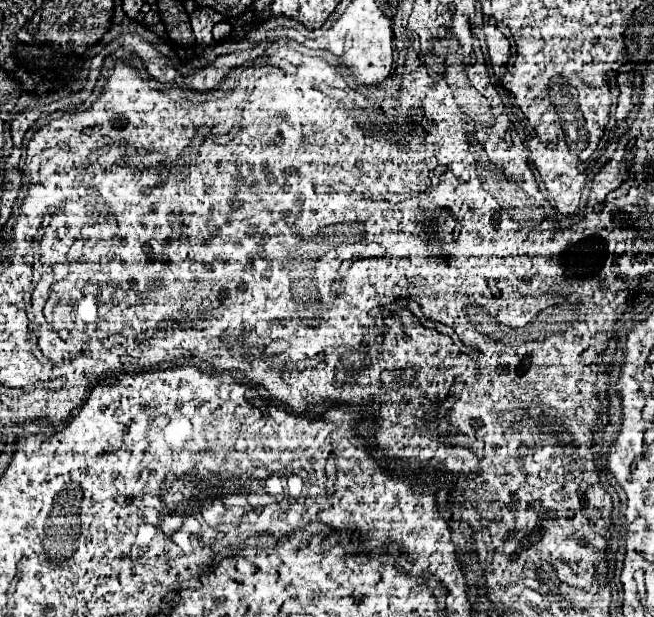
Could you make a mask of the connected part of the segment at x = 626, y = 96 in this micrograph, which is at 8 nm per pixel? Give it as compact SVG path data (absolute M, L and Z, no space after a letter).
M625 85L621 86L621 94L618 98L618 104L616 108L616 118L617 121L622 123L628 116L628 113L633 108L633 103L631 101L631 93L629 88Z

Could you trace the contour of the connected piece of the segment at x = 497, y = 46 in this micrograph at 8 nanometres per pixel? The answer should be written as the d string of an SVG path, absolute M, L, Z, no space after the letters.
M485 25L485 37L487 37L487 49L489 49L491 65L495 69L507 65L507 59L511 55L511 47L509 47L509 41L505 39L505 35L493 25Z

